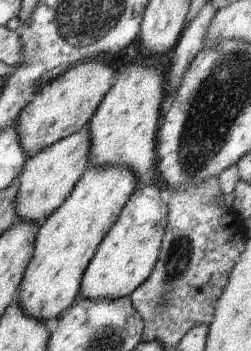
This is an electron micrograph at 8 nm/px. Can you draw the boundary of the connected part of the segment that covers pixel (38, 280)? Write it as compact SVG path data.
M89 164L64 204L40 225L32 260L18 288L16 303L26 316L46 323L50 318L63 316L79 300L84 272L134 194L138 182L136 174L126 166L106 164L100 168Z

